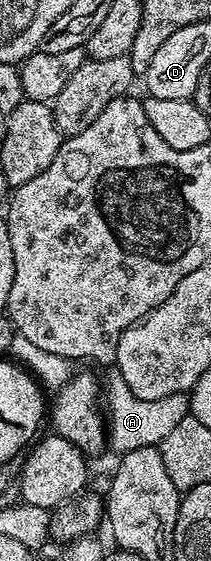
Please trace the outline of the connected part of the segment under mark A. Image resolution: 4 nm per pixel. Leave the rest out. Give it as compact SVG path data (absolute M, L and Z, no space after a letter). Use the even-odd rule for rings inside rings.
M109 370L109 374L102 378L102 398L106 403L106 442L116 449L117 455L129 454L131 450L147 446L159 447L160 442L190 414L188 394L171 394L162 400L138 400L138 396L130 392L126 380L122 380L119 370Z

